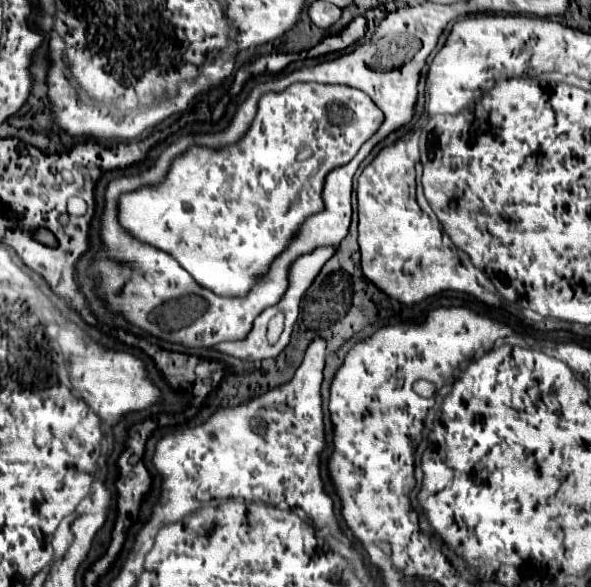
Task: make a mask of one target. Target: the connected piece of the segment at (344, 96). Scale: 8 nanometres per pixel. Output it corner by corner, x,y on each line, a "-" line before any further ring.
292,84
290,88
286,88
284,92
278,92
278,94
264,94
260,98
260,104
258,104
258,114
256,114
256,120
252,122
250,130
244,134
244,138
236,144
236,146
228,146
228,148
222,148
222,150
212,150
212,148
202,148
202,146
194,146
190,148
184,156
176,158
166,180
158,186
152,186
152,188
142,188
142,190
134,190
130,194
124,194
120,198
120,204
118,204
118,218
120,218
120,224
134,236
138,236
140,240
172,254
180,266
184,270
188,270
194,280
220,294
220,296
244,296
250,286
256,282
256,274
264,274
270,266
270,262
288,246
288,240
294,236
294,232
298,230
298,226
304,222
306,216
322,210
322,186
324,186
324,176
336,168
336,166
344,166
348,164
354,154
360,150
360,146
372,138
372,134
376,134
376,130
382,126
382,118
384,114
378,110
378,106
368,98
368,94
364,94
362,90
356,90
356,88
350,88
350,86
324,86
324,84

